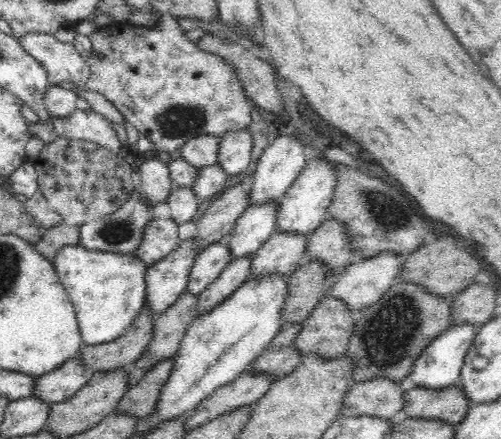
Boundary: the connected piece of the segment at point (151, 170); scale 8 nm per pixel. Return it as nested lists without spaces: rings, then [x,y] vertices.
[[[159,159],[143,160],[138,169],[140,177],[139,192],[147,196],[147,202],[155,206],[161,202],[167,202],[173,187],[171,183],[171,172],[168,163],[163,163]]]

